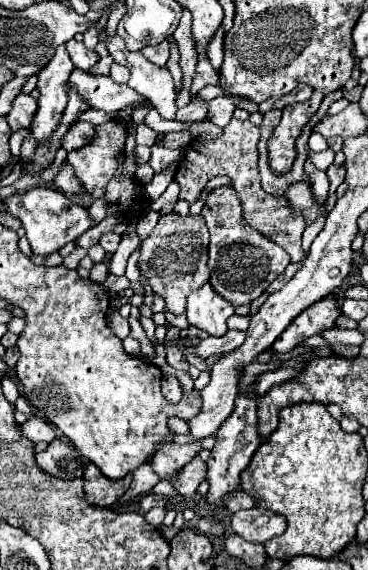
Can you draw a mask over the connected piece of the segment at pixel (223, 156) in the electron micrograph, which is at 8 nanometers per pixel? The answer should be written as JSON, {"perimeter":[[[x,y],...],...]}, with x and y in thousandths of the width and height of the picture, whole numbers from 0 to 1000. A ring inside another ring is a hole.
{"perimeter":[[[633,207],[611,225],[606,239],[590,246],[568,249],[524,249],[508,256],[503,274],[486,284],[486,295],[476,302],[476,316],[492,326],[486,347],[508,354],[530,354],[557,330],[563,316],[579,309],[601,309],[606,295],[611,305],[628,312],[628,326],[649,337],[649,351],[660,358],[660,382],[698,400],[715,414],[736,418],[753,425],[774,442],[785,442],[791,460],[818,460],[829,449],[829,439],[818,435],[818,411],[829,404],[829,386],[802,382],[802,372],[780,365],[780,351],[758,344],[736,344],[709,330],[709,305],[704,305],[704,267],[698,267],[698,249],[704,249],[704,225],[688,221],[677,211],[655,214]],[[796,379],[796,382],[791,382]]]}

